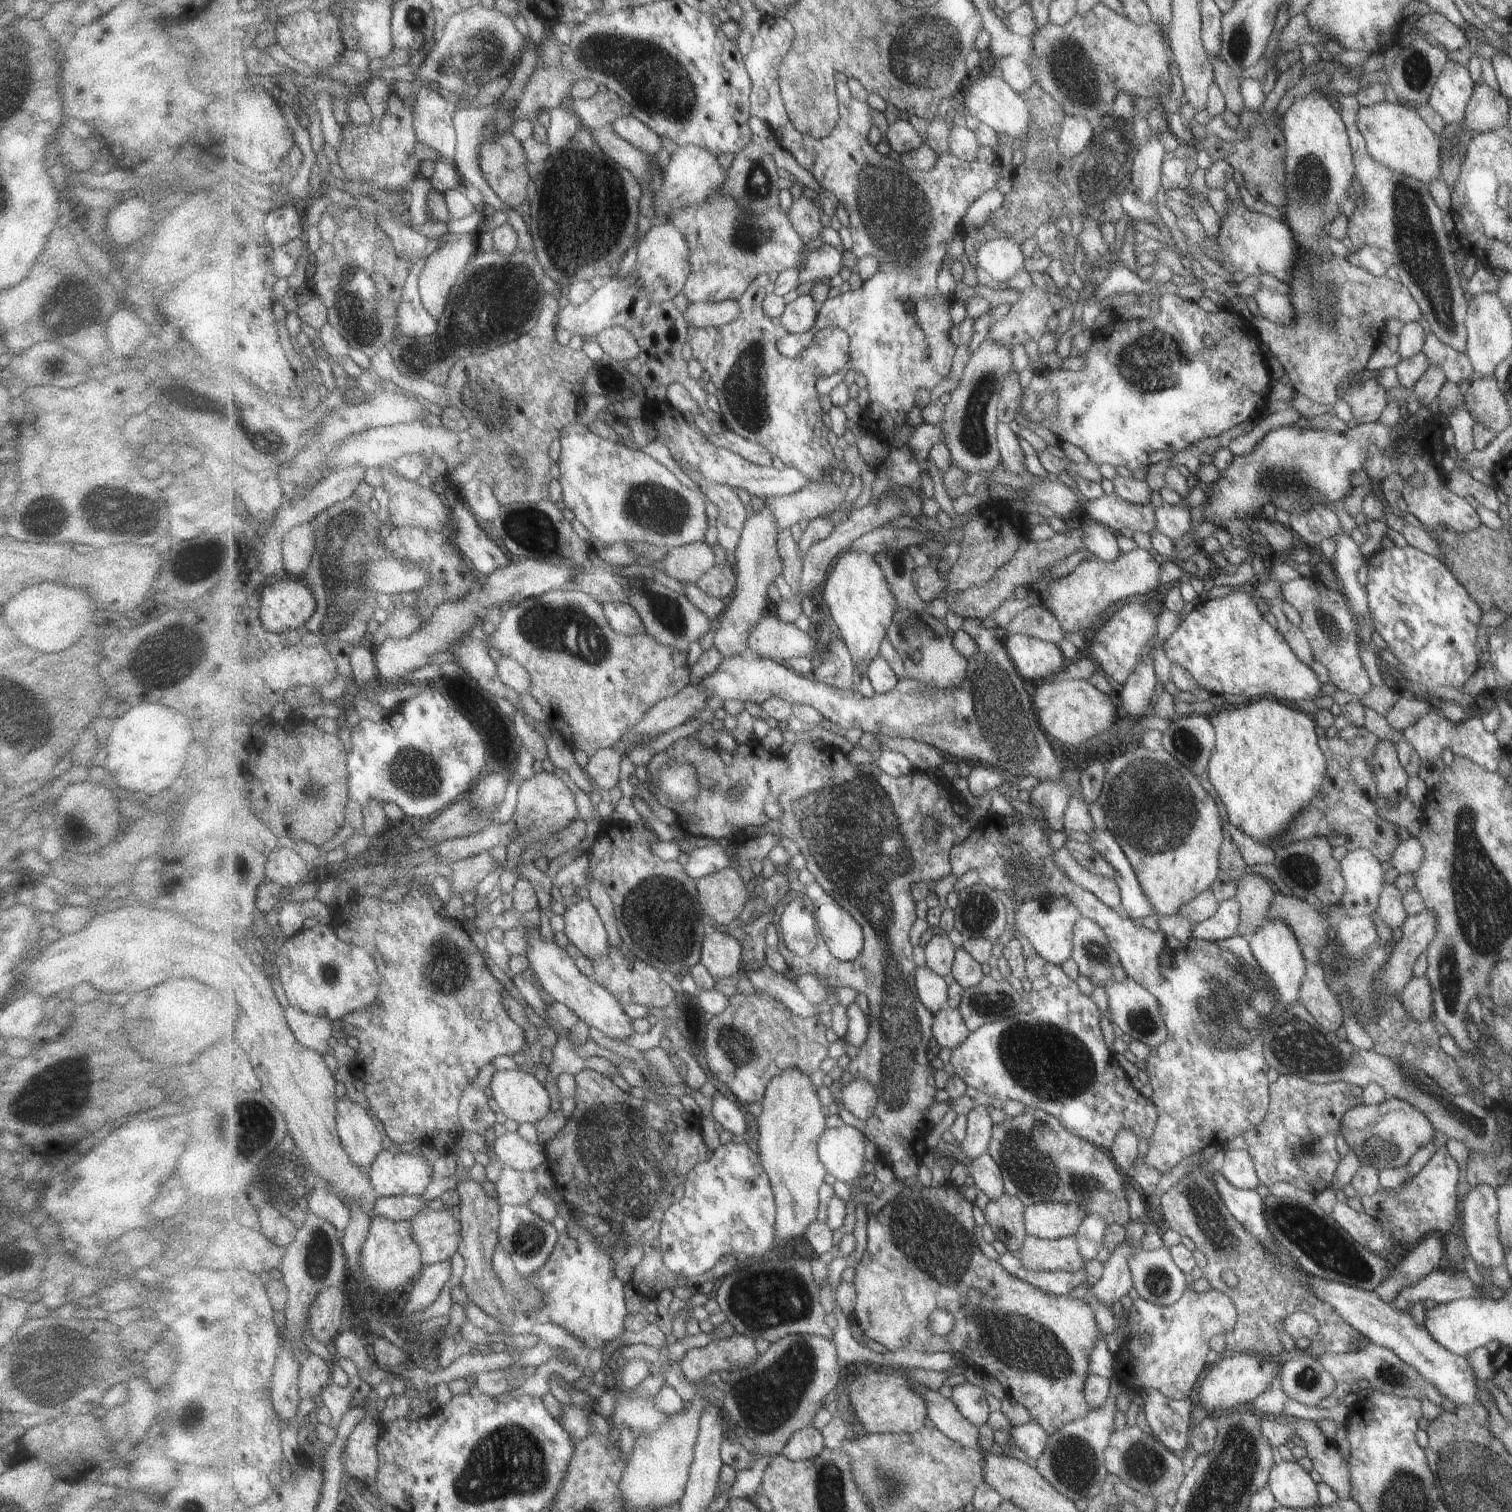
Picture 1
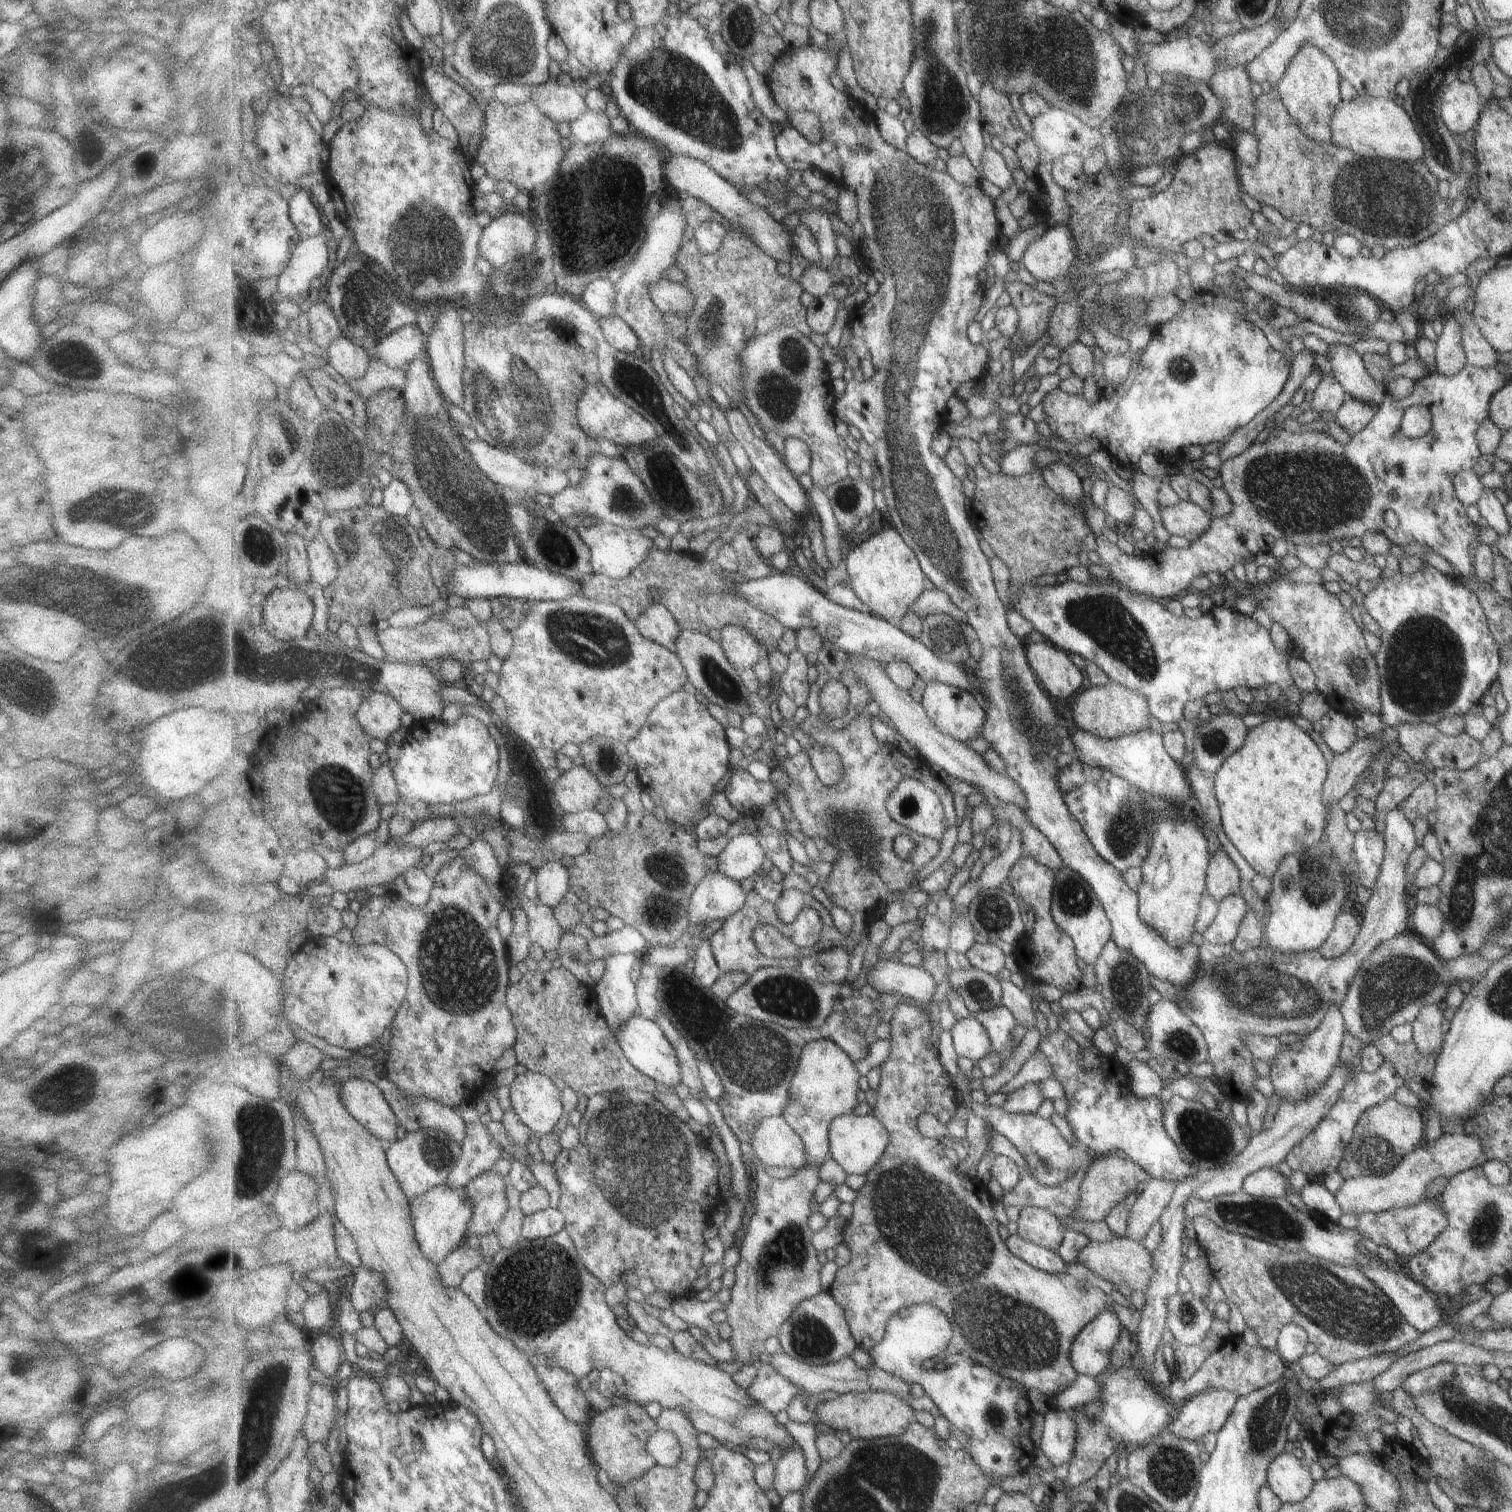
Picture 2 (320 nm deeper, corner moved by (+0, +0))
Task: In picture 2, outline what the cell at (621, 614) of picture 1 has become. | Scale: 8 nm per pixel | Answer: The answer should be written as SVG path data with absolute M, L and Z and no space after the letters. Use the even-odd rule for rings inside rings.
M654 604L634 623L645 638L662 644L671 652L678 652L677 644L682 627L675 615L664 604Z

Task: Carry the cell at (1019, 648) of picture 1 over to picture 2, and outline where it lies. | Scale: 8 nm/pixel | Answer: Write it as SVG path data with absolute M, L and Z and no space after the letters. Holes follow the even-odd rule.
M1047 640L1031 642L1027 647L1027 656L1031 668L1048 694L1057 698L1069 698L1081 690L1085 674L1063 649Z

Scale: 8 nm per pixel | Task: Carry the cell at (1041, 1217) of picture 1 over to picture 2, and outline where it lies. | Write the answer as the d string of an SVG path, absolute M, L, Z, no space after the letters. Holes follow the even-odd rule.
M1116 1153L1100 1156L1088 1168L1087 1176L1080 1188L1079 1205L1073 1216L1077 1220L1104 1221L1127 1195L1136 1190L1139 1182L1145 1185L1148 1180L1148 1172L1127 1157L1121 1158Z

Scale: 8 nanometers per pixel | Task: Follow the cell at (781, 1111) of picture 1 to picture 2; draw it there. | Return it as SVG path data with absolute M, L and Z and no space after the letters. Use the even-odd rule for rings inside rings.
M823 1038L808 1042L800 1056L790 1086L790 1101L783 1114L785 1120L806 1146L809 1165L821 1165L830 1157L830 1128L834 1120L848 1115L861 1101L861 1074L852 1056L834 1040Z

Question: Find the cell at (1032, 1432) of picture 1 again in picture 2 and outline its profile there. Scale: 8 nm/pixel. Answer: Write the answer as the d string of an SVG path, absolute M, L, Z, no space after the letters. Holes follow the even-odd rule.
M1051 1410L1045 1413L1040 1449L1054 1465L1067 1465L1074 1458L1078 1446L1078 1424L1071 1420L1067 1410Z

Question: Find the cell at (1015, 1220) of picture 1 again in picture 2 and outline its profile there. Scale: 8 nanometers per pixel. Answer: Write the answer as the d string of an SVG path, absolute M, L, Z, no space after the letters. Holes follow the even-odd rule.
M1024 1207L1016 1221L1017 1233L1025 1240L1057 1251L1066 1238L1066 1225L1049 1209Z

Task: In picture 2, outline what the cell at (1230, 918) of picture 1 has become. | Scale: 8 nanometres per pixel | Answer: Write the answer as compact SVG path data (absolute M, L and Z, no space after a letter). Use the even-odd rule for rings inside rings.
M1239 894L1227 895L1218 902L1211 924L1201 933L1203 942L1212 945L1230 943L1238 931L1241 919L1248 908Z

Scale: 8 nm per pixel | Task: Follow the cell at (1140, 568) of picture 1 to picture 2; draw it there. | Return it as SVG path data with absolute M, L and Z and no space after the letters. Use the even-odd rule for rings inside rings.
M1467 363L1452 375L1429 372L1414 381L1414 387L1407 398L1396 400L1387 392L1371 420L1359 432L1353 433L1345 446L1318 431L1292 433L1279 427L1275 438L1251 443L1241 454L1220 464L1221 489L1231 499L1231 510L1223 516L1211 518L1205 532L1191 541L1187 548L1167 547L1162 552L1147 549L1147 554L1143 554L1143 550L1137 555L1131 555L1125 554L1119 546L1101 534L1096 536L1096 551L1101 559L1099 564L1109 570L1111 578L1108 582L1126 586L1131 592L1164 600L1177 598L1194 578L1205 572L1216 572L1221 576L1236 562L1243 565L1253 560L1259 551L1267 550L1275 540L1284 540L1289 546L1306 547L1353 536L1359 539L1364 532L1373 531L1381 533L1390 545L1396 544L1405 550L1409 542L1418 542L1421 546L1431 548L1430 552L1435 552L1447 561L1452 570L1451 577L1471 587L1478 580L1471 566L1469 552L1470 544L1476 541L1476 530L1465 515L1463 504L1455 498L1452 478L1459 471L1471 469L1477 462L1481 454L1474 434L1488 419L1491 396L1505 386L1508 380L1496 366L1479 368ZM1411 405L1425 405L1429 409L1431 430L1425 436L1410 439L1401 434L1402 414ZM1385 510L1395 513L1399 521L1397 528L1385 525Z

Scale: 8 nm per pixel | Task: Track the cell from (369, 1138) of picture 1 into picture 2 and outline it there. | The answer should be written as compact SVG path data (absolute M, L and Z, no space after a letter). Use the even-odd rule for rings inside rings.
M363 1077L342 1082L340 1093L347 1110L371 1134L389 1144L397 1138L398 1116L379 1085Z

